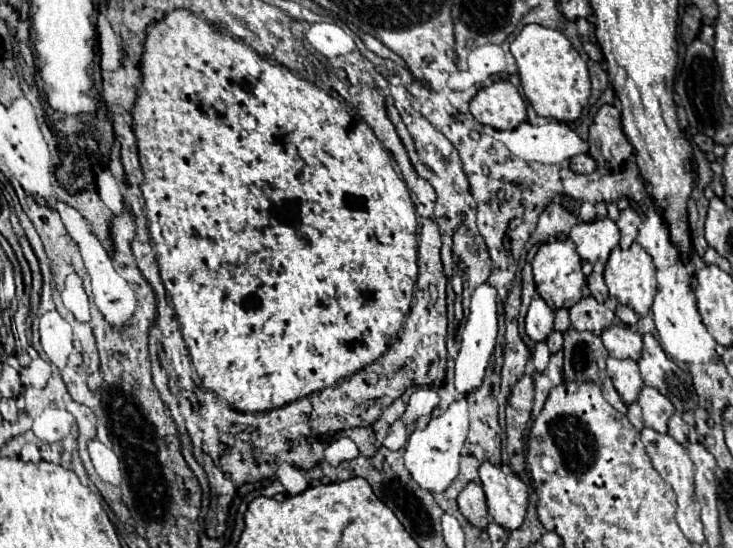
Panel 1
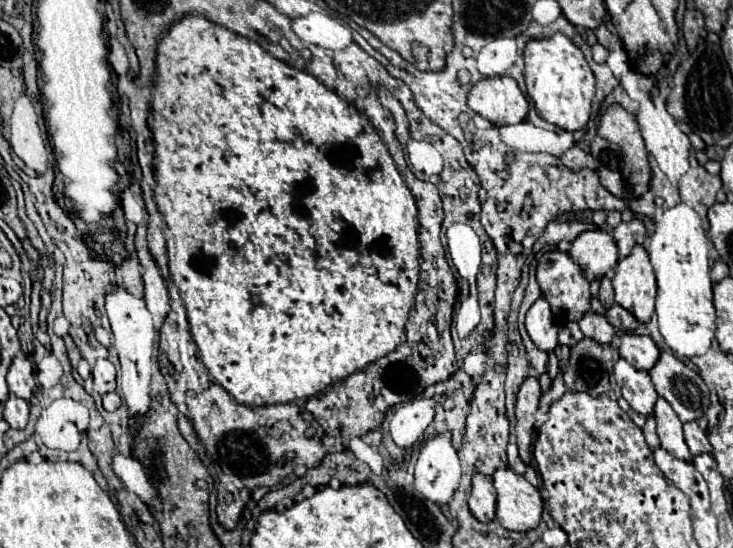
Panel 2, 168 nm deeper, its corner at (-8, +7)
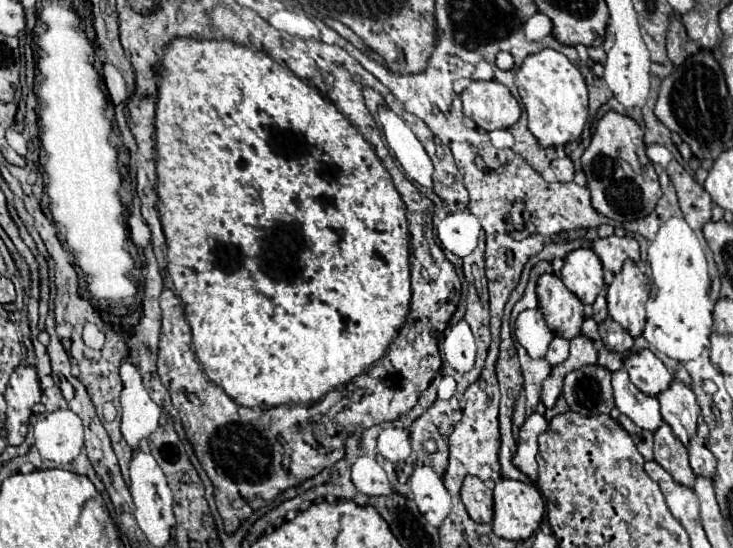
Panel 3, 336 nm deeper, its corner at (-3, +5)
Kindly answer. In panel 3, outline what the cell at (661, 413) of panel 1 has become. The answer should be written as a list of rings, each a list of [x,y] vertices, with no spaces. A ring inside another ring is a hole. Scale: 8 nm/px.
[[[665,423],[655,431],[655,461],[681,485],[693,487],[695,475],[691,473],[687,449],[681,441],[675,439],[671,427]]]

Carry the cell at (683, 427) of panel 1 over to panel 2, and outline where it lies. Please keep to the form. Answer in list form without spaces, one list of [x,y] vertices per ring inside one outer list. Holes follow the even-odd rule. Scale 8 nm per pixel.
[[[688,421],[684,423],[684,439],[686,439],[686,445],[690,447],[692,455],[700,455],[704,451],[712,451],[712,445],[708,443],[708,437],[706,433],[698,427],[696,421]]]

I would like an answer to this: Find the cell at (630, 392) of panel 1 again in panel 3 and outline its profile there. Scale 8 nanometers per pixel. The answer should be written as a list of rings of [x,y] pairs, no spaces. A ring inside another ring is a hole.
[[[625,369],[613,373],[613,397],[615,397],[615,407],[623,415],[627,415],[637,427],[655,433],[663,425],[659,413],[659,401],[655,397],[639,393],[639,389],[635,389]]]

